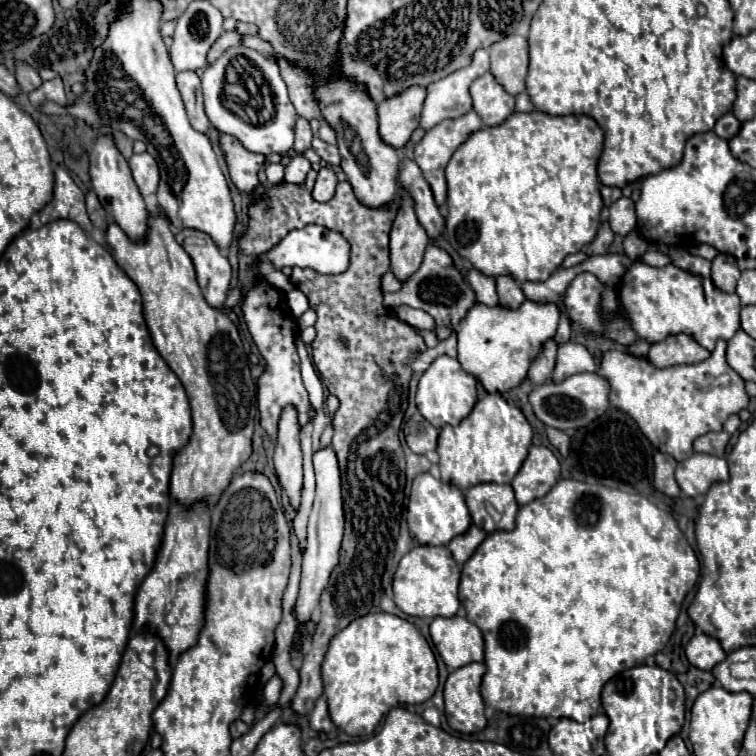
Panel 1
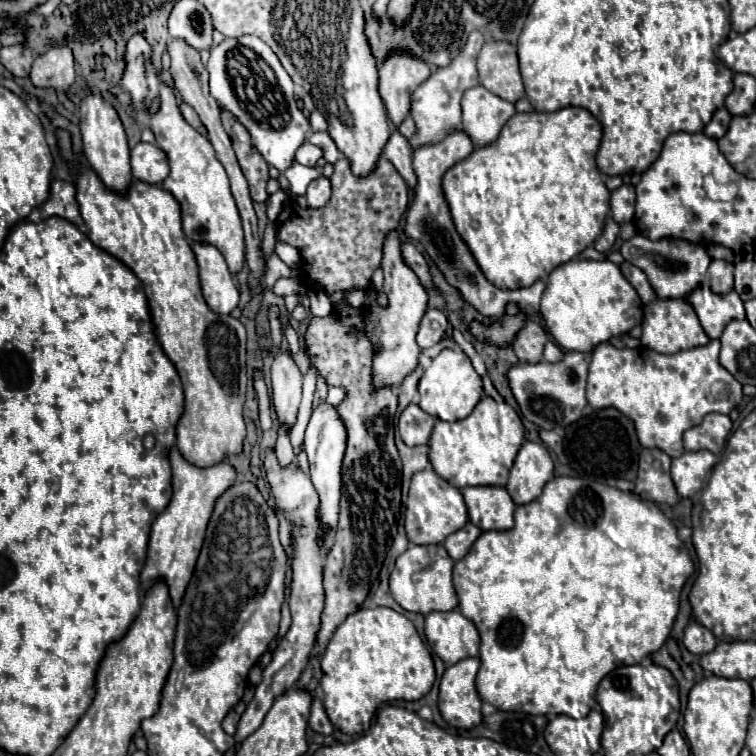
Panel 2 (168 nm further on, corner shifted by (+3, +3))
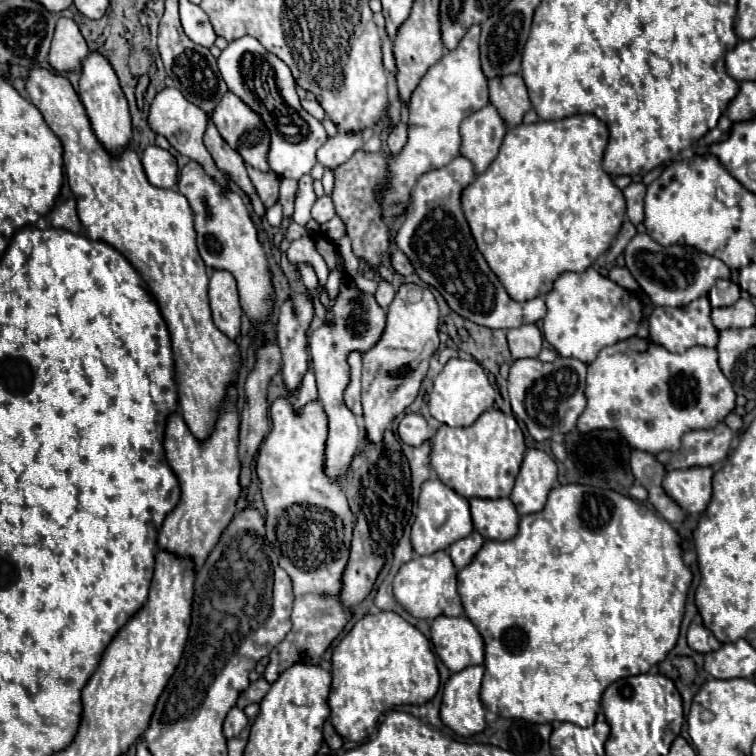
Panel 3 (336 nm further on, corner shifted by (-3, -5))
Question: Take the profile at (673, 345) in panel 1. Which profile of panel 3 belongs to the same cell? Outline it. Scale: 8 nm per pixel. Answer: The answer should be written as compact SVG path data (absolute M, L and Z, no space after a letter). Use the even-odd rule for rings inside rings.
M699 298L685 308L661 308L655 306L651 316L647 318L649 322L649 338L655 344L665 346L669 352L685 352L693 346L707 346L715 348L719 342L719 332L711 324L711 306L707 298Z

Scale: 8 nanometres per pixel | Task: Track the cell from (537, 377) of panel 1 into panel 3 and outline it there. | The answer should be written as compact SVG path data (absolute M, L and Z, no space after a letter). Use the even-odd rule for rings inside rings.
M523 324L519 328L507 330L507 342L511 352L511 361L500 366L500 375L507 379L512 362L521 358L537 358L543 348L541 330L535 324Z

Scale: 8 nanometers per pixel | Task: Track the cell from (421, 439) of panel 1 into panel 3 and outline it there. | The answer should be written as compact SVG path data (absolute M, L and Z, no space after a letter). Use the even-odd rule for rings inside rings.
M407 414L399 422L399 438L409 446L421 446L423 442L431 440L435 434L435 428L429 424L429 420L421 414Z

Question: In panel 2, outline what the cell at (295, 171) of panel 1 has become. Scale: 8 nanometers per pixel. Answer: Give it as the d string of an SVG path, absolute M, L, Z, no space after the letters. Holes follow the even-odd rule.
M305 142L299 150L297 150L297 162L299 164L303 164L303 166L315 166L315 162L319 160L323 156L323 148L319 148L319 146L315 146L315 144L311 144L311 142Z

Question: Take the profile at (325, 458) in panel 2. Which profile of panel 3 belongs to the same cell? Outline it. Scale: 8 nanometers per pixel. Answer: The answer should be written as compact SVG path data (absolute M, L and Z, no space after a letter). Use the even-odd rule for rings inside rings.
M345 278L341 284L341 294L337 298L337 304L327 310L327 322L325 326L317 328L309 336L309 350L313 358L313 372L317 378L317 390L319 390L319 402L323 404L323 410L327 412L329 420L329 436L325 444L325 464L323 470L331 480L345 480L345 474L349 470L349 464L363 440L363 432L359 428L359 422L351 414L351 410L343 402L343 390L349 382L349 364L347 354L351 350L367 352L381 336L385 328L385 310L375 302L375 296L363 294L357 290L351 278ZM329 320L335 320L335 326L329 326Z

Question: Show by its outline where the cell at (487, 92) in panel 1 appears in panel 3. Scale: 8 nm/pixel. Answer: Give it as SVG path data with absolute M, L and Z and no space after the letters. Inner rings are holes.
M489 102L479 112L473 112L461 124L461 154L469 158L475 172L481 174L493 162L507 132L507 122Z

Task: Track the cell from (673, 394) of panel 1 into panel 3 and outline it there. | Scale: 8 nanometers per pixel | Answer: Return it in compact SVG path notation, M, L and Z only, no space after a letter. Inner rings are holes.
M623 340L603 348L599 356L591 364L587 364L585 394L587 406L577 420L577 428L581 432L613 428L623 434L631 448L649 454L659 454L663 450L679 450L683 434L691 430L713 428L729 414L733 414L737 406L737 396L731 388L731 382L723 376L719 368L719 354L715 348L693 346L683 354L673 354L651 340Z

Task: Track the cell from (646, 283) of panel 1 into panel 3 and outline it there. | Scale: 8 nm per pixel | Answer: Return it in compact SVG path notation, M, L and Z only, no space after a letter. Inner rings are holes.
M739 298L733 306L725 308L713 308L711 320L715 328L727 330L727 328L747 328L755 324L755 304L751 300Z

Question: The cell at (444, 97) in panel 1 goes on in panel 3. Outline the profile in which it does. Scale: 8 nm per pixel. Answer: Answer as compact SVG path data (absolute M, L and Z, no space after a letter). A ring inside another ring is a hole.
M471 26L465 38L459 42L457 50L447 52L435 66L431 66L411 96L409 140L399 154L391 154L387 158L391 186L385 186L385 190L381 192L383 216L387 222L393 222L401 212L405 212L411 200L411 190L421 174L433 168L441 168L449 164L455 156L459 156L461 120L489 102L487 78L483 76L479 62L479 32L479 26Z

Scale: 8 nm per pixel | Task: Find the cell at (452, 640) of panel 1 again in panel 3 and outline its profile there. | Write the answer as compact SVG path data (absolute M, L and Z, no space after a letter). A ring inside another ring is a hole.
M437 616L431 624L431 642L451 672L483 664L483 638L465 616Z

